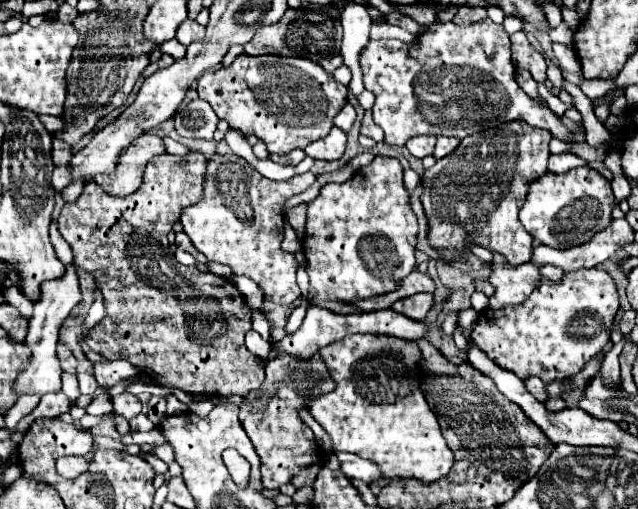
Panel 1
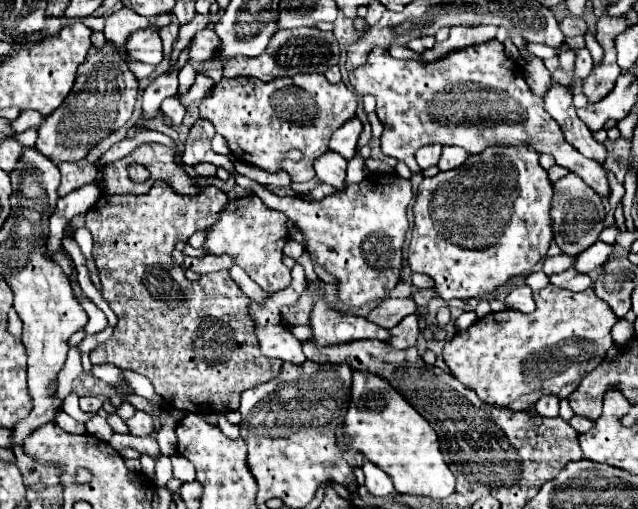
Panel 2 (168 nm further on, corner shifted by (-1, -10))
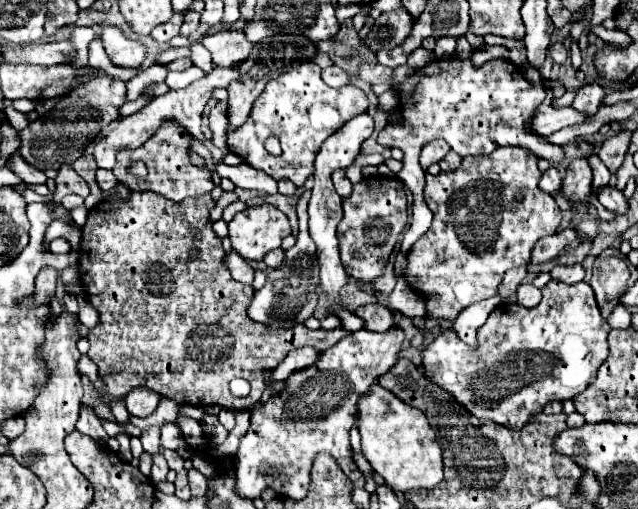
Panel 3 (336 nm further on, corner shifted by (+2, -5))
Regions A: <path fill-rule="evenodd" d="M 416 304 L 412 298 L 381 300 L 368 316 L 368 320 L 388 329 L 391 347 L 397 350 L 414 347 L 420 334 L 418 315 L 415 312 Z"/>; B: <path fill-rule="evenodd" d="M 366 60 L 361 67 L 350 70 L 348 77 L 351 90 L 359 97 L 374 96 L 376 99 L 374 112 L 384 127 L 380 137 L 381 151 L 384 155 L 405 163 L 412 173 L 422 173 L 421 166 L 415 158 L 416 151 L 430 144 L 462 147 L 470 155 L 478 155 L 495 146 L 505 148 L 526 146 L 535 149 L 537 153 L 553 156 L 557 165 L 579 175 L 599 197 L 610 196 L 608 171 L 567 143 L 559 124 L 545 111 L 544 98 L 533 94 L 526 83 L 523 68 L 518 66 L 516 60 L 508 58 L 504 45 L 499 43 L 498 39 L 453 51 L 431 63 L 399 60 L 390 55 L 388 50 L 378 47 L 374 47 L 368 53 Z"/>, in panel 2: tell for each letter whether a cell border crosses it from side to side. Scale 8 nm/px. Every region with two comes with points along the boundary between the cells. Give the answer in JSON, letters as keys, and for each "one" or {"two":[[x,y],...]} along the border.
{"A":{"two":[[415,314],[408,314],[389,330]]},"B":"one"}

